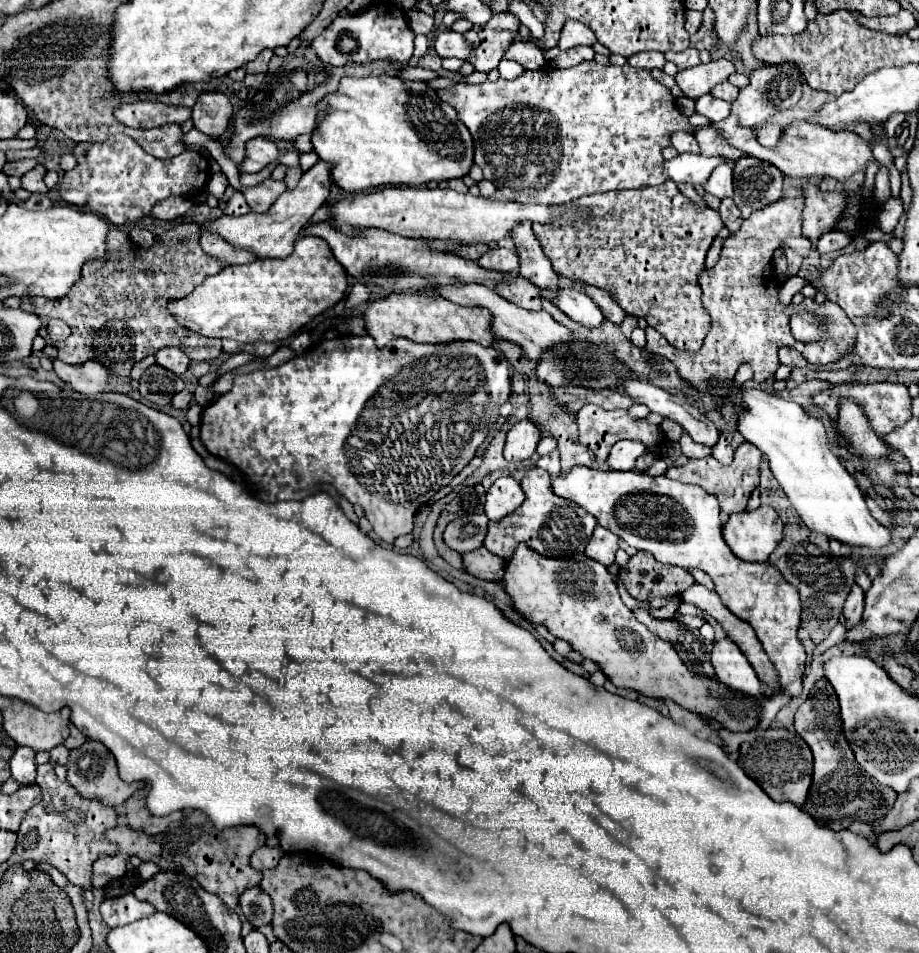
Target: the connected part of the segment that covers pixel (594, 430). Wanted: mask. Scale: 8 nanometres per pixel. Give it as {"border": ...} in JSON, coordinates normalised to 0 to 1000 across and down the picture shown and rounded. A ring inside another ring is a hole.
{"border":[[[634,426],[628,434],[628,447],[630,447],[630,464],[645,472],[650,485],[658,485],[663,478],[663,472],[667,470],[669,464],[674,462],[697,462],[702,466],[702,474],[711,478],[719,478],[726,468],[726,460],[719,453],[715,445],[706,445],[704,441],[695,441],[684,437],[682,430],[656,430],[654,426]]]}

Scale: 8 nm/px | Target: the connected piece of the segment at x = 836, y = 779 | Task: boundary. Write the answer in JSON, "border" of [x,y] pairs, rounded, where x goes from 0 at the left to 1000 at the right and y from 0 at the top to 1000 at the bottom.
{"border":[[[891,714],[891,718],[887,720],[887,726],[880,726],[878,735],[867,743],[865,747],[865,768],[880,781],[885,795],[887,795],[887,806],[885,806],[885,823],[880,829],[880,837],[874,846],[874,850],[878,854],[882,854],[891,865],[902,867],[904,871],[917,871],[924,865],[937,860],[937,863],[950,863],[950,860],[961,860],[965,856],[965,852],[972,848],[974,839],[976,839],[976,831],[970,829],[967,825],[961,825],[956,821],[952,821],[952,816],[946,816],[939,806],[930,800],[928,789],[924,779],[917,772],[917,766],[913,762],[913,737],[911,730],[902,724],[904,720],[900,720],[900,714]]]}

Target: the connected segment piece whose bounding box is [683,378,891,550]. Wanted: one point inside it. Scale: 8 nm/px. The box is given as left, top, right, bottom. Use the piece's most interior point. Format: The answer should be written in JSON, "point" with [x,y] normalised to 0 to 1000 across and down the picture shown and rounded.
{"point":[898,519]}

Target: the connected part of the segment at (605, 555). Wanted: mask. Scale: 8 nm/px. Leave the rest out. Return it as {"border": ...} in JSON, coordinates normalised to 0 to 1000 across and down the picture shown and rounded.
{"border":[[[650,552],[637,575],[637,583],[650,588],[656,594],[663,594],[669,590],[669,579],[671,579],[671,562],[661,554]]]}

